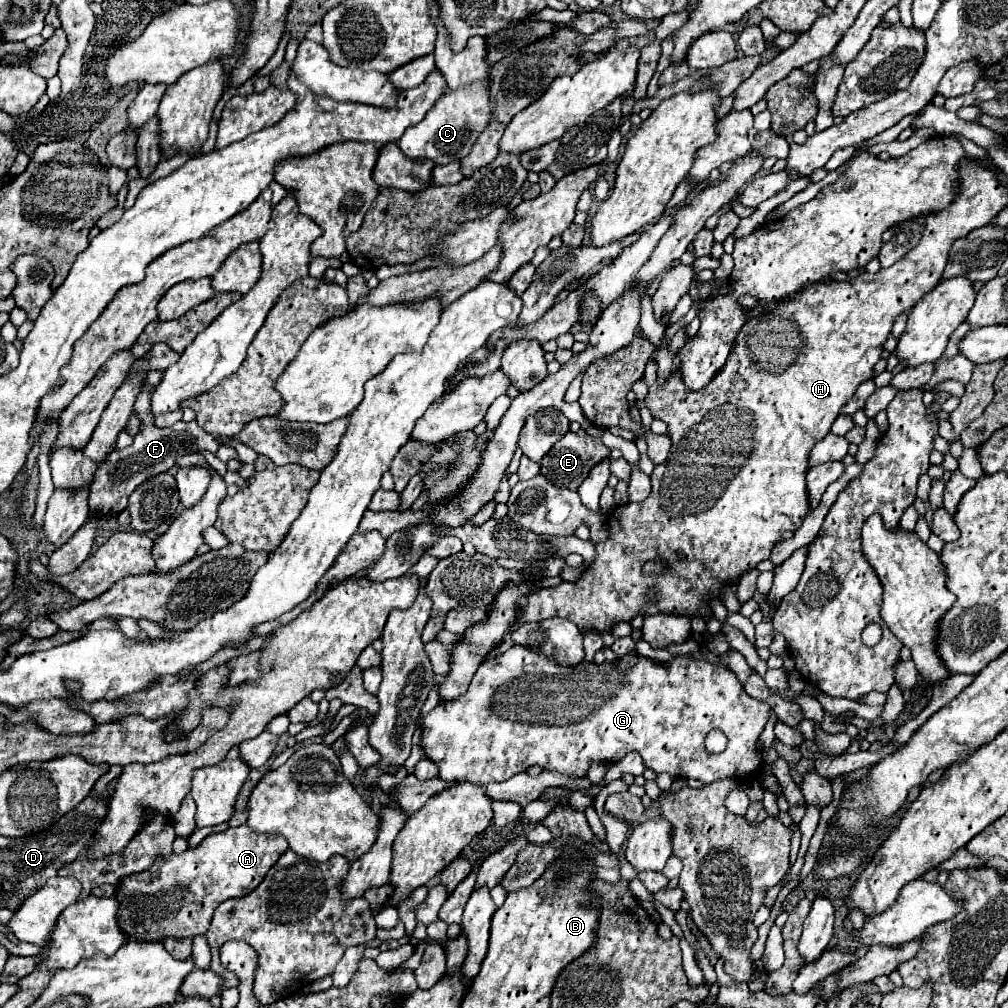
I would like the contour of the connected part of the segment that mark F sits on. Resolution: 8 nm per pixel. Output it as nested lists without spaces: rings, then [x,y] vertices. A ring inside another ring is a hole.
[[[177,422],[171,428],[155,428],[153,424],[145,426],[145,430],[141,434],[137,434],[133,438],[133,444],[125,450],[113,450],[107,458],[107,462],[103,462],[99,466],[99,470],[95,472],[95,482],[91,484],[91,494],[89,494],[89,510],[95,516],[107,516],[107,514],[119,514],[127,508],[127,498],[129,494],[147,478],[167,472],[175,460],[179,456],[185,454],[195,454],[197,450],[209,450],[209,452],[217,452],[219,442],[207,434],[205,430],[201,430],[197,426],[197,422]]]

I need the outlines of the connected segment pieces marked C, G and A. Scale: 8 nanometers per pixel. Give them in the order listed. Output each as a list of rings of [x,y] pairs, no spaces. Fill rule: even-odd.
[[[487,78],[487,82],[479,82],[479,86],[463,86],[463,90],[443,94],[443,98],[439,98],[439,102],[435,102],[427,112],[423,122],[405,130],[403,138],[399,140],[399,148],[405,152],[405,156],[429,158],[435,164],[449,164],[465,158],[471,152],[479,130],[483,132],[487,128],[487,122],[491,122],[491,110],[495,106],[491,106],[489,86],[491,78]]]
[[[511,646],[505,652],[497,654],[495,658],[487,658],[479,664],[469,688],[465,694],[461,694],[459,698],[453,698],[451,702],[439,702],[429,714],[421,714],[417,720],[417,726],[421,726],[421,748],[425,758],[431,758],[437,766],[439,766],[439,778],[445,782],[473,782],[479,786],[485,786],[489,782],[503,782],[511,776],[515,776],[517,772],[525,772],[529,766],[539,766],[543,770],[557,770],[569,776],[585,776],[591,762],[619,762],[625,754],[629,752],[637,752],[643,758],[643,764],[647,768],[651,768],[655,774],[667,772],[673,778],[697,778],[703,784],[711,784],[715,780],[723,780],[723,778],[737,778],[737,780],[751,780],[755,770],[761,770],[763,766],[763,756],[757,750],[757,740],[759,734],[765,728],[765,722],[769,718],[769,704],[755,700],[751,696],[745,694],[741,682],[737,680],[737,676],[727,668],[727,666],[713,666],[707,660],[687,660],[687,658],[675,658],[671,660],[669,666],[659,666],[653,660],[641,658],[637,654],[633,656],[625,656],[619,658],[617,662],[603,662],[603,664],[589,664],[583,662],[575,668],[563,668],[557,666],[555,662],[547,660],[543,654],[537,654],[529,648],[523,646]],[[713,728],[719,728],[725,732],[725,736],[729,738],[729,744],[725,748],[725,752],[721,754],[707,754],[705,752],[705,734]]]
[[[245,824],[239,828],[229,828],[223,834],[207,836],[197,848],[189,848],[181,854],[173,852],[171,858],[159,858],[151,870],[131,874],[119,882],[115,892],[115,900],[119,900],[119,928],[123,934],[127,934],[129,940],[137,942],[163,942],[163,938],[195,938],[205,934],[209,930],[213,910],[229,898],[243,898],[255,890],[267,870],[287,848],[287,840],[279,838],[279,834],[255,834],[255,830]]]

